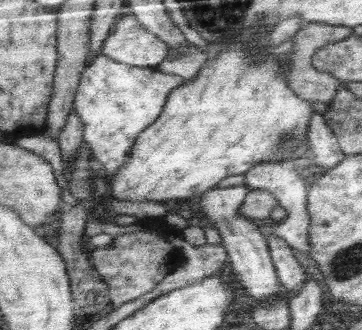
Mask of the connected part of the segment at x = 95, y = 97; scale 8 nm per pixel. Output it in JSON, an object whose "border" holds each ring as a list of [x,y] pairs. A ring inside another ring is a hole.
{"border":[[[103,55],[83,70],[73,108],[84,121],[83,140],[108,174],[113,175],[126,164],[139,135],[163,114],[168,95],[182,83],[186,83],[185,78],[172,71],[131,66]]]}

